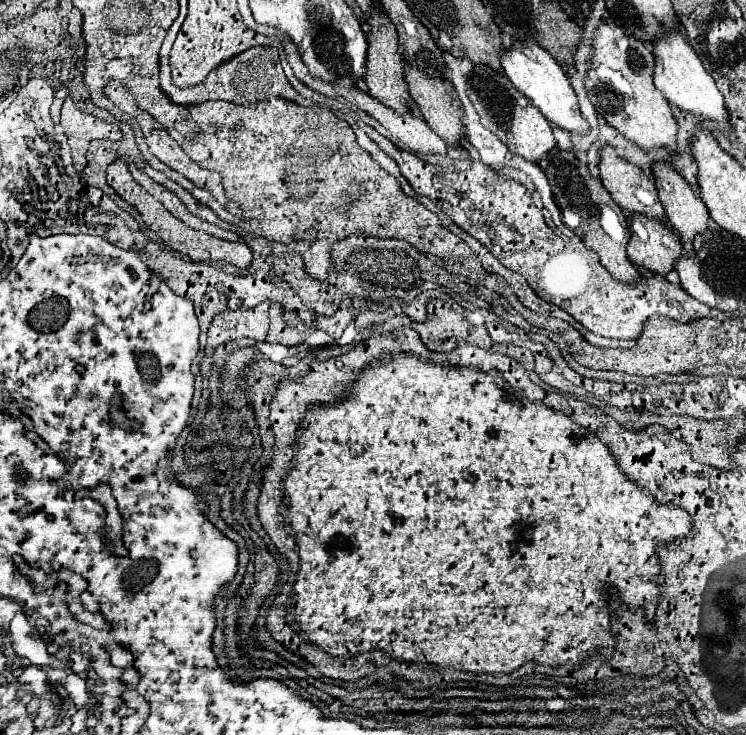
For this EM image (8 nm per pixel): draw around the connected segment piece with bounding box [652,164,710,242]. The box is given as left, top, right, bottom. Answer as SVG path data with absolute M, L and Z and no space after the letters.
M656 164L652 168L658 196L664 204L668 222L680 232L682 242L694 242L696 236L704 236L708 230L708 208L694 194L692 186L672 168Z

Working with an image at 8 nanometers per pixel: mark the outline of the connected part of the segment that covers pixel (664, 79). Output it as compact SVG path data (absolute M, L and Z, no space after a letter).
M672 32L664 38L660 38L654 44L654 56L656 56L656 68L654 68L654 86L664 94L664 98L690 114L696 114L700 122L714 122L720 132L730 132L728 122L728 108L724 104L724 96L714 84L714 78L704 70L702 60L696 56L696 52L686 42L686 36L682 32Z

